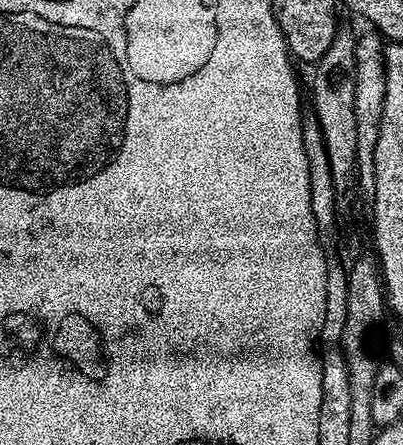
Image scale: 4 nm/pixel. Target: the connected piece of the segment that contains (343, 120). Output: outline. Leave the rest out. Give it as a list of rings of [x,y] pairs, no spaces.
[[[340,31],[335,35],[329,46],[328,52],[324,53],[317,64],[315,64],[314,77],[312,79],[312,111],[314,118],[324,133],[325,149],[328,151],[329,168],[332,169],[333,183],[340,191],[351,187],[356,175],[356,117],[355,117],[355,51],[357,36],[352,33]]]

